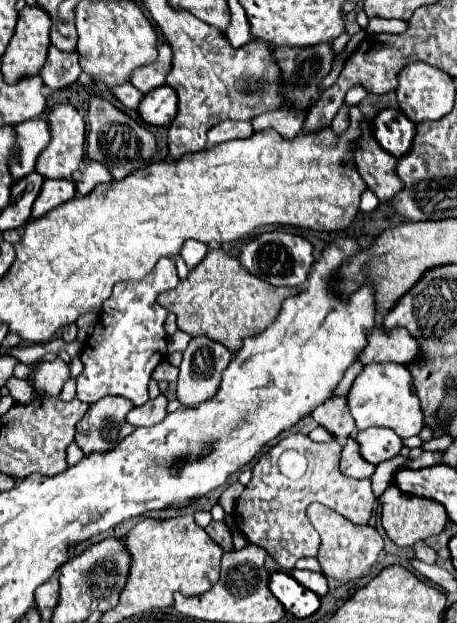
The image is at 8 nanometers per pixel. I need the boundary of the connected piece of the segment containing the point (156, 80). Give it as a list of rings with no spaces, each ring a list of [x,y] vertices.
[[[164,43],[158,47],[158,57],[154,63],[142,65],[140,69],[136,69],[130,75],[130,83],[140,91],[140,93],[148,93],[160,85],[164,85],[164,77],[168,75],[170,67],[172,67],[172,49]]]

